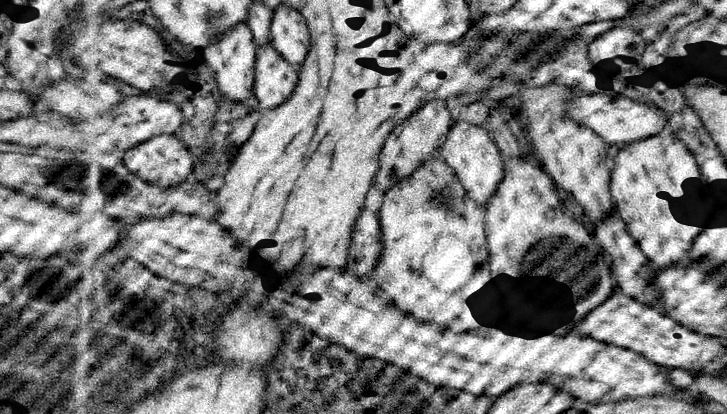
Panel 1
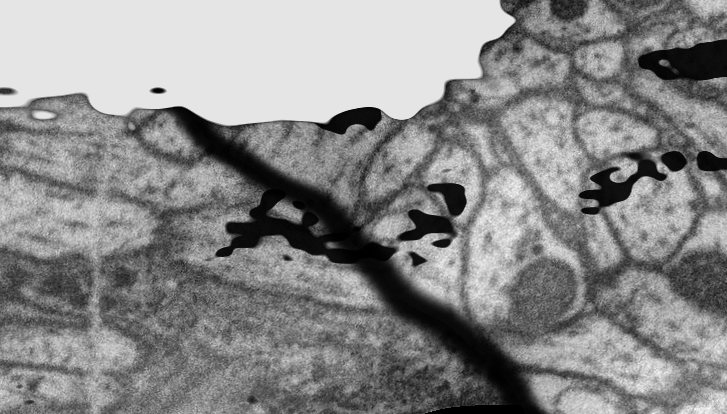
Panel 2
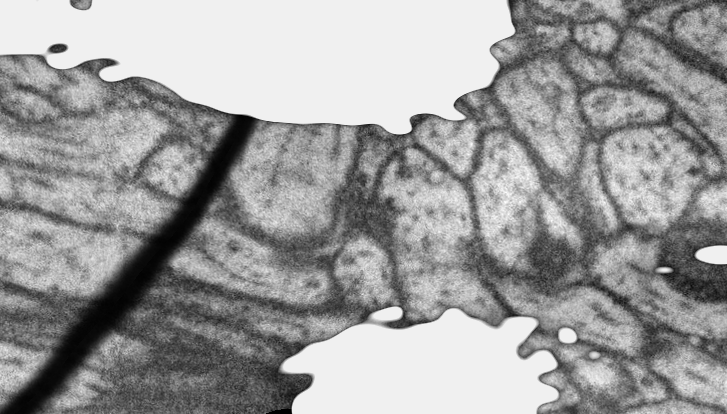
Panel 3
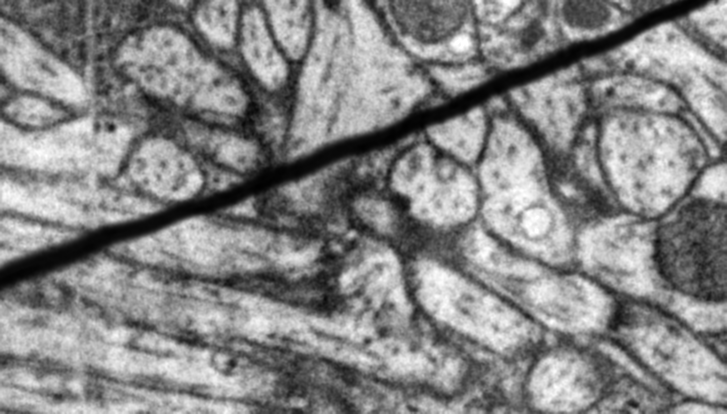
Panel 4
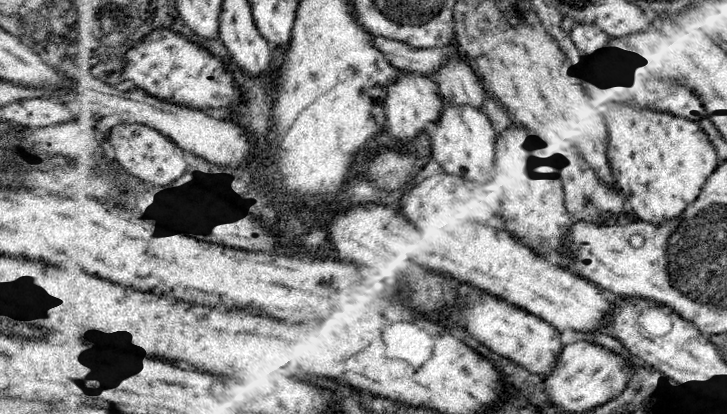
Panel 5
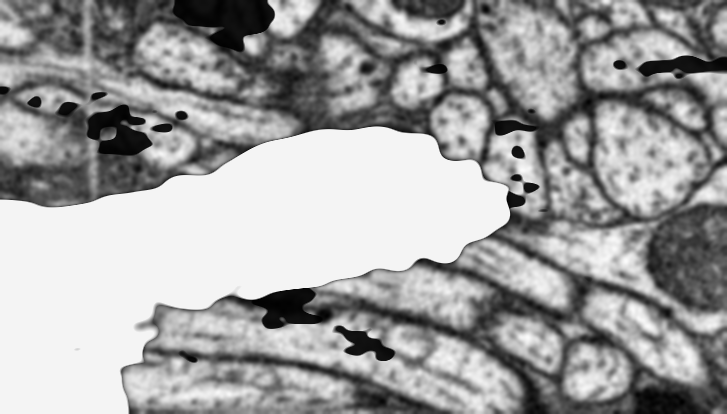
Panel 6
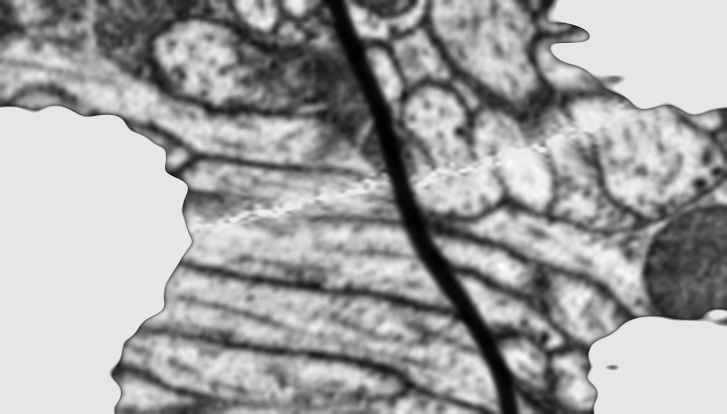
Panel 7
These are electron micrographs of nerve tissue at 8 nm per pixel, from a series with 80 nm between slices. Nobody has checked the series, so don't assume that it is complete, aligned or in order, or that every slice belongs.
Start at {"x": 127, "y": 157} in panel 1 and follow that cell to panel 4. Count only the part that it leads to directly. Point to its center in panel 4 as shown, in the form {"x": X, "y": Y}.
{"x": 162, "y": 167}

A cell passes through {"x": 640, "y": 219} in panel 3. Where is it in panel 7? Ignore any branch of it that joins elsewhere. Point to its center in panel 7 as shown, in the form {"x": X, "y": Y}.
{"x": 654, "y": 166}

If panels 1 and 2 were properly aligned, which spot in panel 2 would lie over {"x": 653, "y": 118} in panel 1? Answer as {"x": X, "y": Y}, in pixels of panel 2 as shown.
{"x": 640, "y": 136}

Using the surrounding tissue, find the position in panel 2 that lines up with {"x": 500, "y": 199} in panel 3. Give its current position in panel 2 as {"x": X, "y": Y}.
{"x": 494, "y": 234}

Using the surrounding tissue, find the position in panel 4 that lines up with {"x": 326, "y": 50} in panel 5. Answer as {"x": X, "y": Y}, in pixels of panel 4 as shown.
{"x": 344, "y": 65}

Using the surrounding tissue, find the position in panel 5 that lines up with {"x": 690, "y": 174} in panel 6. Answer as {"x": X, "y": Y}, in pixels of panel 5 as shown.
{"x": 696, "y": 166}

